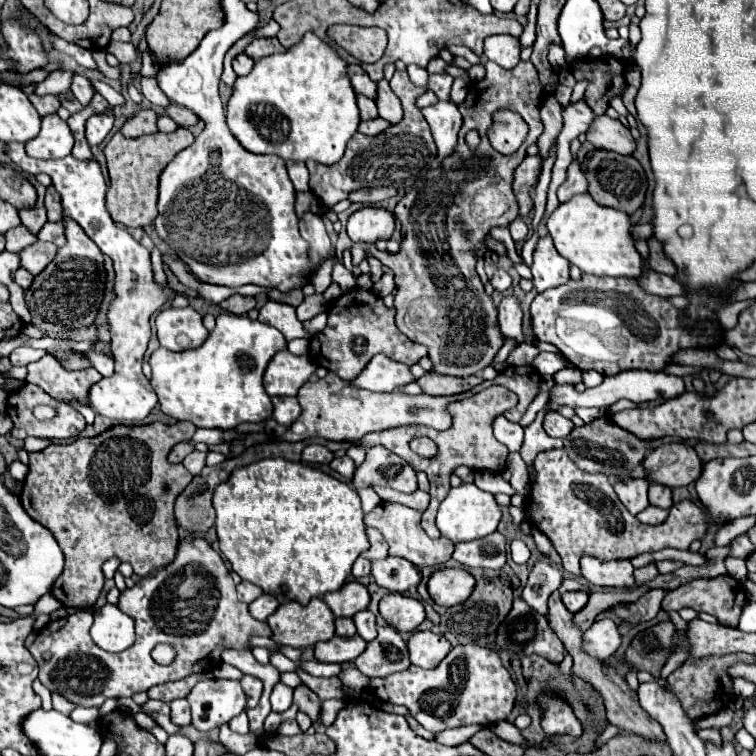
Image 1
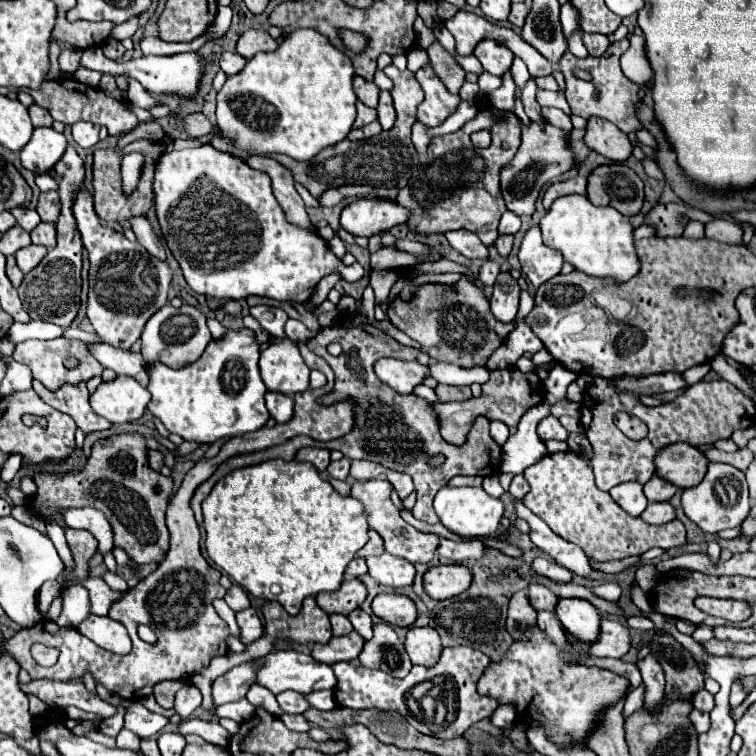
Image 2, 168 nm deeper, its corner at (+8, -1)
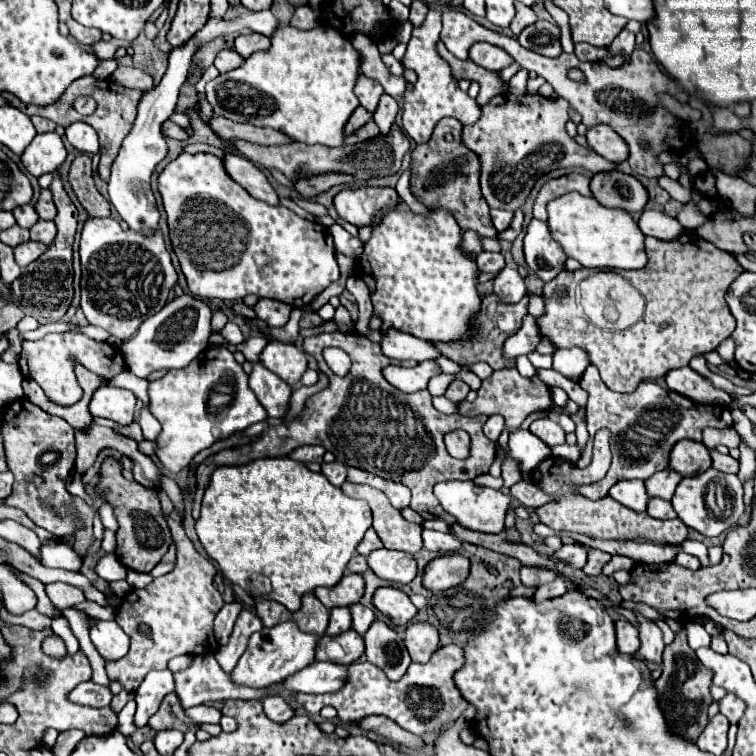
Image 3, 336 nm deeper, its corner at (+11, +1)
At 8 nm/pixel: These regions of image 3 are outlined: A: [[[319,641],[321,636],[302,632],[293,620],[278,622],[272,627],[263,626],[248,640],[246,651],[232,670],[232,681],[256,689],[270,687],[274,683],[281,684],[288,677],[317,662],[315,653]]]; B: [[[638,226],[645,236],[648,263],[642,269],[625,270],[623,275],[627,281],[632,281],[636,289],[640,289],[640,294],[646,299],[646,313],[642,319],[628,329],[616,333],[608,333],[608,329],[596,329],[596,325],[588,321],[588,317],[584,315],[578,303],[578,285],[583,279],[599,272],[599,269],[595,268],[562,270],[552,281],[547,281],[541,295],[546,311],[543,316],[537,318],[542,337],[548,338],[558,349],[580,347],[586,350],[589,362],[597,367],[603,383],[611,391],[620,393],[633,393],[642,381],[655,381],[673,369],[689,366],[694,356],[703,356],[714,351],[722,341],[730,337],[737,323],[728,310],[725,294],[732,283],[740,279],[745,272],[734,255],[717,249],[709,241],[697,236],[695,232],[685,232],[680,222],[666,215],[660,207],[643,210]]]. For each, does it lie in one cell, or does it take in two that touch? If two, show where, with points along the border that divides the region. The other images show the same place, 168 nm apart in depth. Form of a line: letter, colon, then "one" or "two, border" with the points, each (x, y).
A: one
B: two, border (684, 232), (672, 240), (660, 240), (654, 236), (645, 236)

